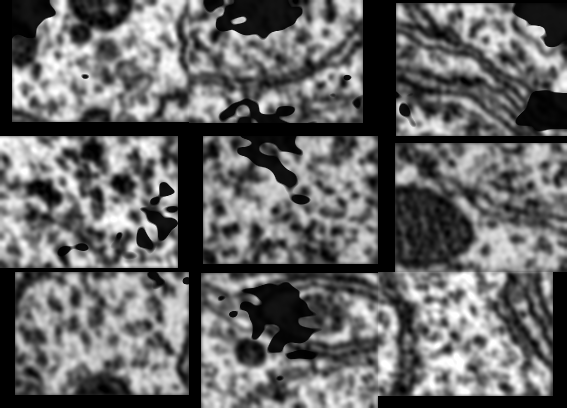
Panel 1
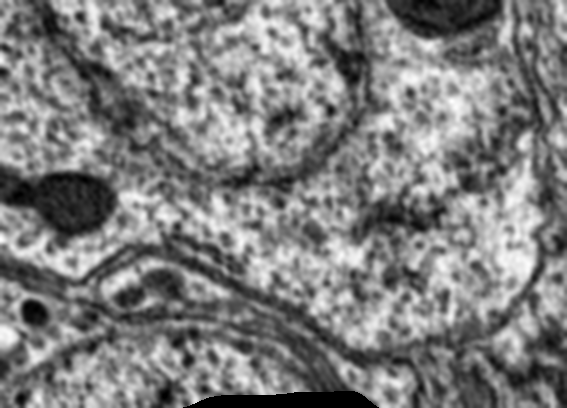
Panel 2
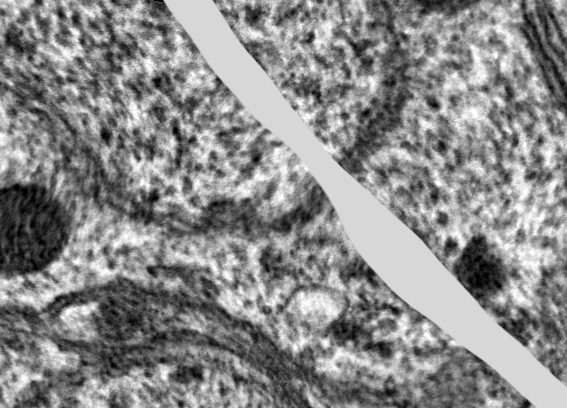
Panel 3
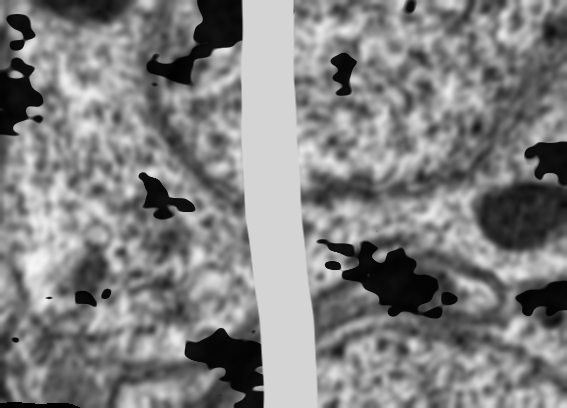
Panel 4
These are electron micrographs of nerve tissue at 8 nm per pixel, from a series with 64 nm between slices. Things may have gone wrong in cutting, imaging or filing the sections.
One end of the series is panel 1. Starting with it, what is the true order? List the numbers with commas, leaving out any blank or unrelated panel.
1, 3, 4, 2

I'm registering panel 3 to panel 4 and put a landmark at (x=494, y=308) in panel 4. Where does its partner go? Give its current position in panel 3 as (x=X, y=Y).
(x=68, y=331)

